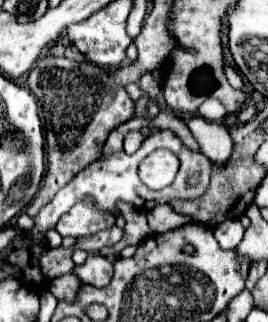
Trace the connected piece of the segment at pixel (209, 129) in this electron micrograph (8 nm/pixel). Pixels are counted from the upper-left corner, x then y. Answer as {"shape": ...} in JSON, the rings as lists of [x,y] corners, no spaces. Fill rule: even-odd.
{"shape":[[[192,117],[188,121],[188,129],[192,131],[194,139],[200,145],[200,151],[212,161],[212,163],[226,163],[232,155],[232,137],[224,125],[206,121],[204,117]]]}

